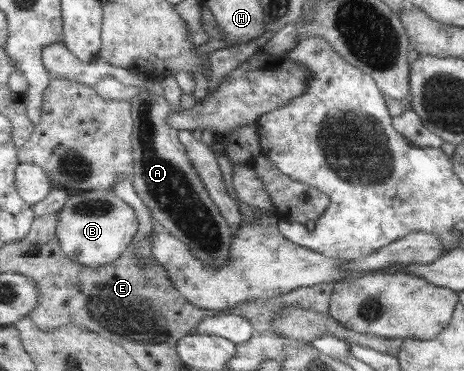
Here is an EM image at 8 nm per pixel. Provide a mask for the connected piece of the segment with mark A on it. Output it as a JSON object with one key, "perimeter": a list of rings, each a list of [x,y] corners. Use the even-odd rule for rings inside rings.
{"perimeter":[[[141,93],[131,102],[133,131],[131,149],[133,150],[133,187],[142,202],[148,207],[153,220],[162,224],[168,233],[181,240],[198,260],[207,265],[222,266],[229,259],[231,240],[230,228],[222,216],[220,209],[209,197],[199,174],[192,168],[188,160],[185,146],[179,141],[179,130],[172,128],[165,118],[172,112],[170,103],[163,96]]]}

